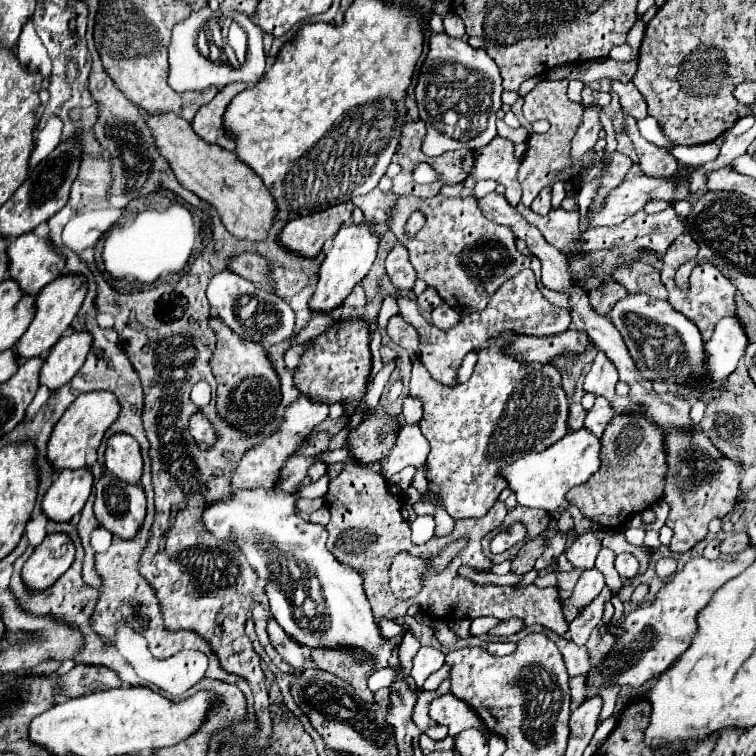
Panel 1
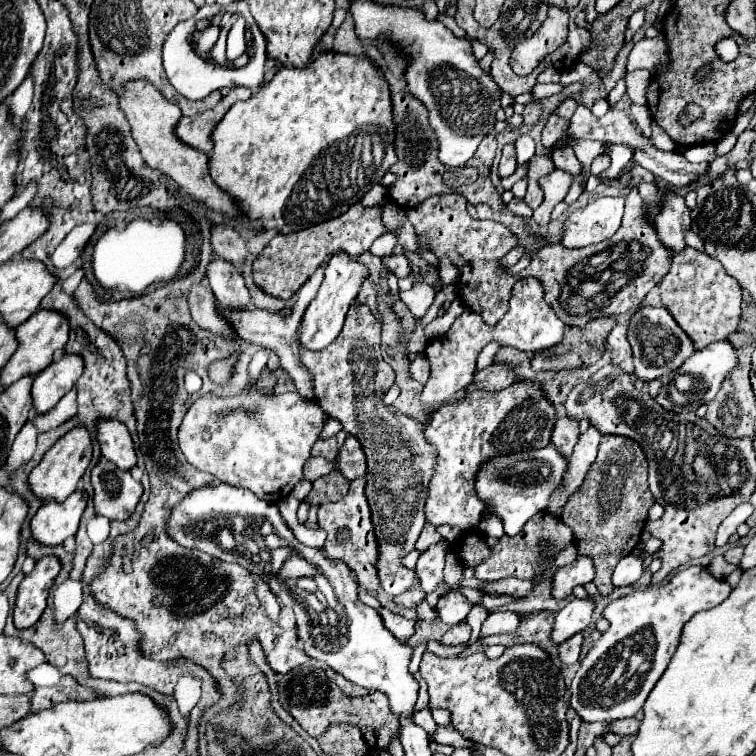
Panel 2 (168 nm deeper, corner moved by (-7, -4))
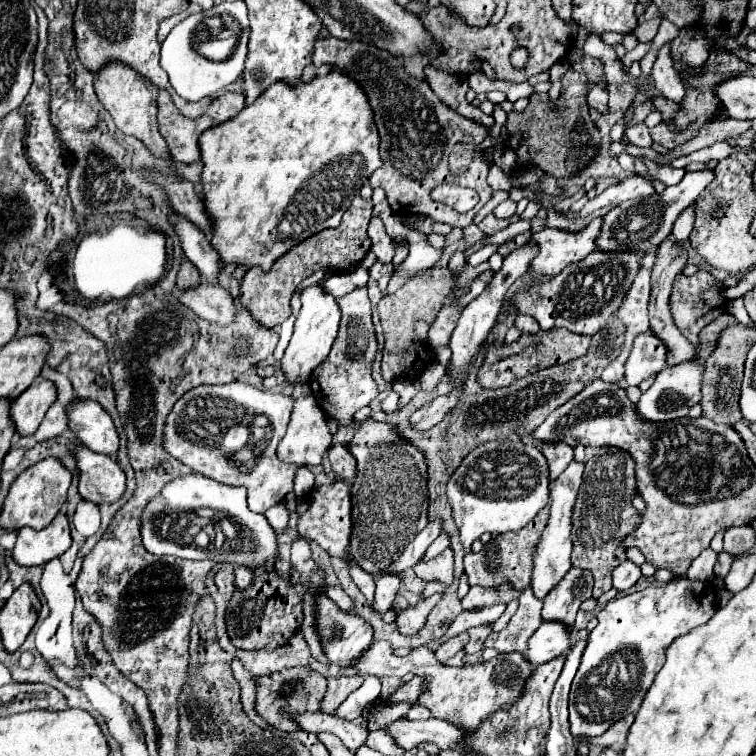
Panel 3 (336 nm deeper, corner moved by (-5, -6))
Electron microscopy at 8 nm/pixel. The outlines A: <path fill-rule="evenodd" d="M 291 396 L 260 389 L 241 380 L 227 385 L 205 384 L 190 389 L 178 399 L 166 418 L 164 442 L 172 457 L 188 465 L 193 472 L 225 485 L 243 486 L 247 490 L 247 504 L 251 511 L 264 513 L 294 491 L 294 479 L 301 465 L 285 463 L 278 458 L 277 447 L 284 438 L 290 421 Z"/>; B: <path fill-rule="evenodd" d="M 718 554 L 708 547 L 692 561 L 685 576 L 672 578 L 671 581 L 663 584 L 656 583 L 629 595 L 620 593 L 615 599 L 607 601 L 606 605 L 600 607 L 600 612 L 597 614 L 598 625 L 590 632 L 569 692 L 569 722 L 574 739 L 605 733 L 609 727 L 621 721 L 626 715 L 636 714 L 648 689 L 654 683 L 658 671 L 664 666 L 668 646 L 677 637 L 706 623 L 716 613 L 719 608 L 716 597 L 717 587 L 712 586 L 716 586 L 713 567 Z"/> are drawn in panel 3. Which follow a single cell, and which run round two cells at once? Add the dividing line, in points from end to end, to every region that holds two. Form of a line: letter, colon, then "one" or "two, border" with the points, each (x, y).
A: one
B: two, border (685, 576), (691, 580), (713, 583)

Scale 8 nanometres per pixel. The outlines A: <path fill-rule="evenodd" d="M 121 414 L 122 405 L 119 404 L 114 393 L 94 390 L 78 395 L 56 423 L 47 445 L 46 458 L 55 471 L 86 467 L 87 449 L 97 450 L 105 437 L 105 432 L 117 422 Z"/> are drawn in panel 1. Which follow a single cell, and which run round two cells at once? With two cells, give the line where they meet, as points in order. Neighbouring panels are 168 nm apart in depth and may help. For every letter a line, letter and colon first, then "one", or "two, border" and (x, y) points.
A: one

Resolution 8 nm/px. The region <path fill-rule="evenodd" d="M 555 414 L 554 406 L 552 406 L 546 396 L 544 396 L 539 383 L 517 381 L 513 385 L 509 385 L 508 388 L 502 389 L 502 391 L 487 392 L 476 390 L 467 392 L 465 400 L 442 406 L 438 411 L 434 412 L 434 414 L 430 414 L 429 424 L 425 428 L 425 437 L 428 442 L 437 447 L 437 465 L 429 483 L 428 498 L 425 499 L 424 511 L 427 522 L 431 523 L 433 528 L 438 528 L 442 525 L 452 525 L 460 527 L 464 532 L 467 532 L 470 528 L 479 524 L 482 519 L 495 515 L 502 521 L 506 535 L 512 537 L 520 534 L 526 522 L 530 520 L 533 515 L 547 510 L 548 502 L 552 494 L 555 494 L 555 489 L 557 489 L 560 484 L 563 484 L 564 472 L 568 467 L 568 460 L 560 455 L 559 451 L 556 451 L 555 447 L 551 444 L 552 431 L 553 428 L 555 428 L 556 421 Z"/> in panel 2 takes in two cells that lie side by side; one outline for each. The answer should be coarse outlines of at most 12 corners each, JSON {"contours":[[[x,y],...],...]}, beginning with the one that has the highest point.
{"contours":[[[539,383],[467,392],[430,414],[433,528],[464,532],[487,503],[474,478],[500,455],[551,445]],[[552,444],[490,459],[474,478],[506,535],[547,510],[568,460]]]}

